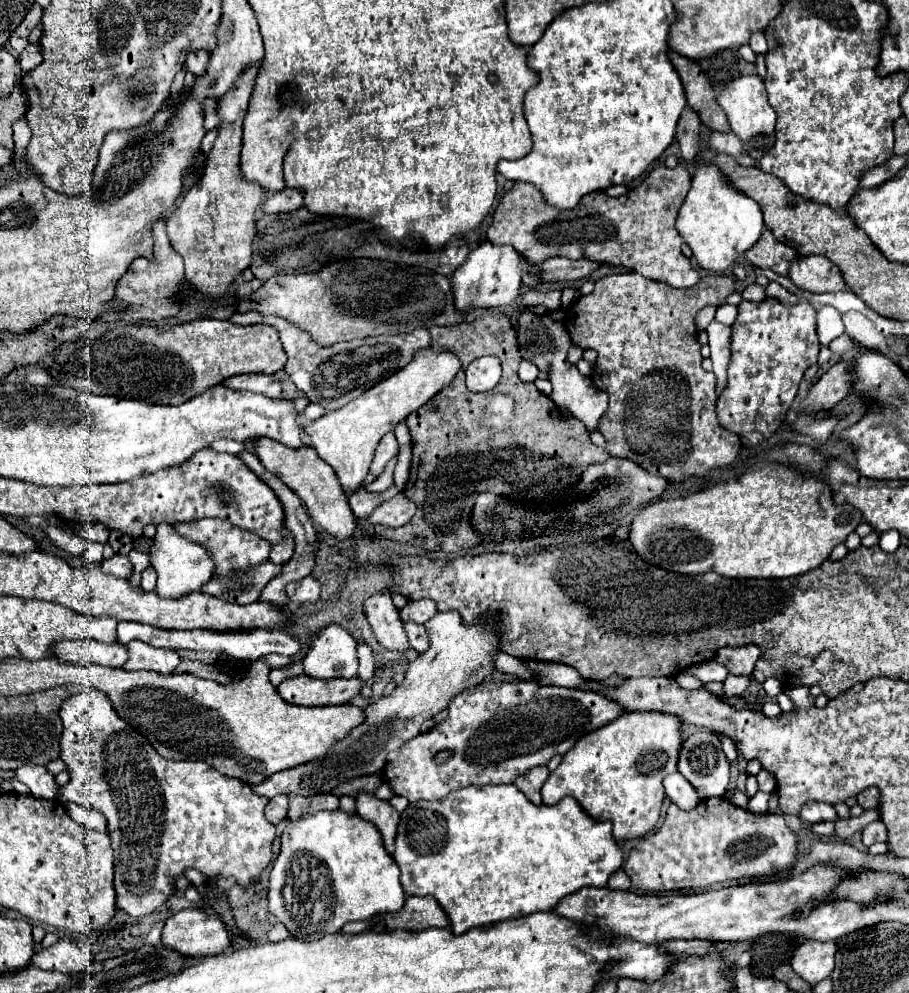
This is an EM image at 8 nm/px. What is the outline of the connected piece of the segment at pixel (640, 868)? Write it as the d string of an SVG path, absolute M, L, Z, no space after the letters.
M708 798L702 800L692 810L682 810L676 804L668 806L666 820L652 836L644 836L634 850L630 852L628 860L624 862L622 870L628 874L632 888L642 892L694 892L700 894L714 884L726 880L742 880L742 878L756 878L756 876L772 876L784 868L788 868L796 858L796 842L798 834L794 834L778 814L754 814L750 810L742 810L730 804L726 798Z

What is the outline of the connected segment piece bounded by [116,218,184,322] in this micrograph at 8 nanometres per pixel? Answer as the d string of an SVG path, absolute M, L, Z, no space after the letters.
M160 218L152 228L154 238L154 258L136 258L132 262L132 268L118 280L116 284L116 300L120 300L120 308L130 306L130 310L122 316L124 322L134 320L162 320L168 316L176 316L180 306L176 304L174 296L178 292L178 286L184 282L184 262L182 256L168 244L166 234L166 220Z

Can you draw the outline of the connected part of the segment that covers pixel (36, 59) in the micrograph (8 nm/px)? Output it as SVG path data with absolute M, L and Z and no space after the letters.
M32 44L28 46L22 54L20 54L20 68L24 72L30 72L32 68L36 68L40 62L42 62L42 52L40 52L40 46L38 44Z

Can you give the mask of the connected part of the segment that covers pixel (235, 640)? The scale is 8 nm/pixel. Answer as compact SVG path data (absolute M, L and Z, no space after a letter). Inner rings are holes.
M118 622L118 644L126 646L128 642L140 638L142 642L148 642L152 646L158 648L172 648L172 650L180 650L180 648L188 648L188 650L196 650L196 652L224 652L232 658L238 660L256 660L264 654L276 652L276 654L284 654L284 656L292 656L300 650L298 642L290 636L284 634L282 630L242 630L242 632L212 632L212 630L162 630L162 628L154 628L154 626L144 626L138 622Z

